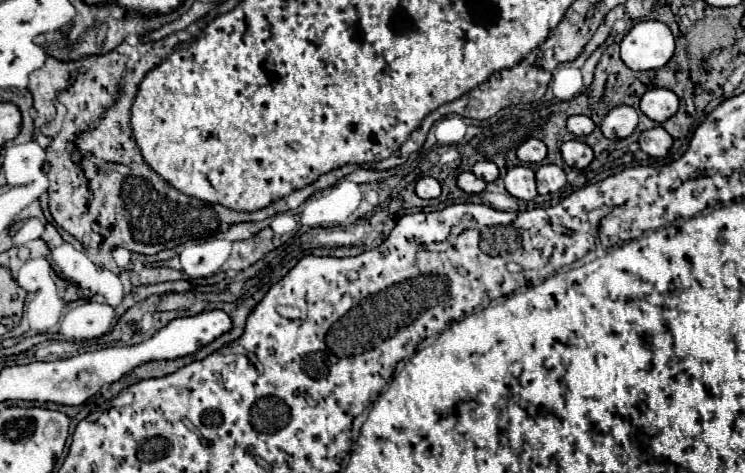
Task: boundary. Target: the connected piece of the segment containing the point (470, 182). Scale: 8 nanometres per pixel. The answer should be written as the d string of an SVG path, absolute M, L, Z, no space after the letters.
M463 172L457 178L457 184L461 190L465 190L467 194L481 194L485 190L485 182L479 180L477 176L473 176L473 172Z

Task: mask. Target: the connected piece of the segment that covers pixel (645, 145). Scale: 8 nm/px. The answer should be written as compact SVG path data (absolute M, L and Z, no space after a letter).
M657 126L657 128L651 128L651 130L645 130L645 132L641 132L641 136L639 136L639 146L641 146L641 150L645 152L645 154L649 154L649 156L655 156L655 158L661 158L661 156L665 156L667 152L669 152L669 148L671 148L671 136L661 128L661 126Z

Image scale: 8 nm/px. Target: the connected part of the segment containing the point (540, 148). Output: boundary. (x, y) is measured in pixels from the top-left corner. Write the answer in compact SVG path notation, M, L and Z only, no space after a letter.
M529 138L529 140L525 140L525 142L517 148L517 158L519 158L521 162L539 164L539 162L543 162L545 156L547 156L547 148L545 148L545 144L543 144L539 138Z

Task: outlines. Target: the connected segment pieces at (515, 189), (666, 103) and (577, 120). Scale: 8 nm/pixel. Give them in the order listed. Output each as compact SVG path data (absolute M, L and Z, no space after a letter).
M515 166L505 176L505 188L511 196L519 200L533 200L537 196L535 190L535 172L527 166Z
M651 88L641 98L641 112L655 122L669 120L679 108L679 98L667 88Z
M571 116L571 118L567 120L567 130L569 130L573 136L577 136L577 138L589 136L589 134L593 132L593 128L595 128L595 124L593 124L593 120L587 118L587 116Z

